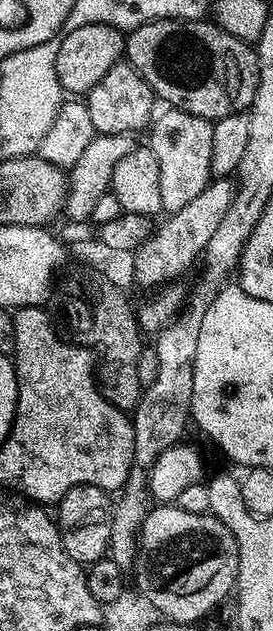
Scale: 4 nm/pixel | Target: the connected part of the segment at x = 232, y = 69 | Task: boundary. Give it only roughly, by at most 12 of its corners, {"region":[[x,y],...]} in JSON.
{"region":[[156,19],[125,59],[170,108],[248,112],[257,52],[213,21]]}

